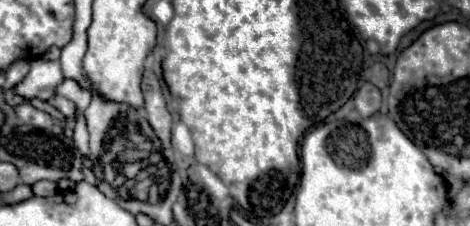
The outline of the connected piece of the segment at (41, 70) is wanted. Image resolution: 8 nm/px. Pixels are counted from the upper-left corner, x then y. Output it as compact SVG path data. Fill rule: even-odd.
M34 59L30 65L28 75L16 85L18 95L22 97L38 97L42 101L48 101L54 93L56 87L64 81L60 61L44 61L44 59Z

